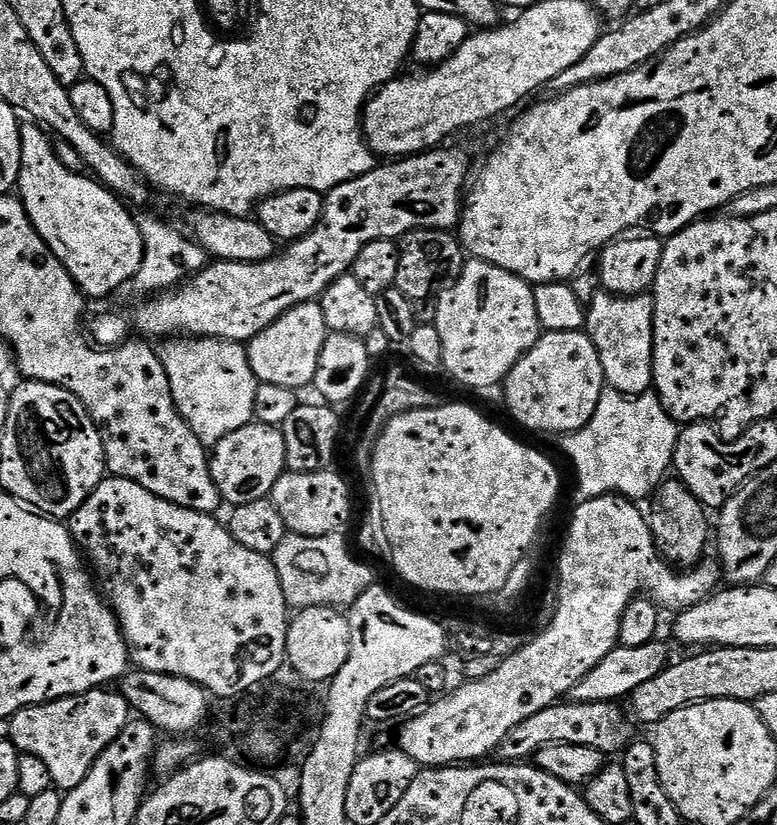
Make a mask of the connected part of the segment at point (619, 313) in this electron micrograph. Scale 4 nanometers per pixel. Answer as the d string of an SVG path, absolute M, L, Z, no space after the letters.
M597 290L586 304L586 331L602 358L605 385L627 396L643 396L652 388L654 374L654 302L651 295L619 296Z

